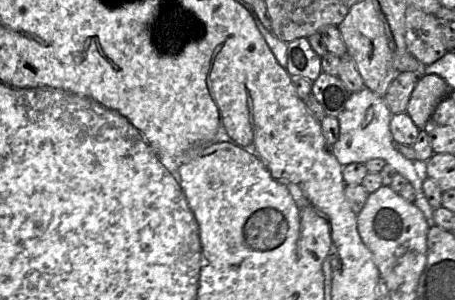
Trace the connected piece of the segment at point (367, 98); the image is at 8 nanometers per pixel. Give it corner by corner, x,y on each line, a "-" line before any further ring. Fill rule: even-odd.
369,88
351,93
344,110
338,116
340,135
338,141
331,147
331,152
342,165
351,163
366,163
367,161
380,158
392,166
397,173
404,176
415,189
415,204
423,212
429,228
435,225
433,219
434,209
428,203
422,190
422,183
419,179
419,168
424,165
419,161
410,161
398,152
393,141
390,120
392,113
386,104
385,98
377,95

